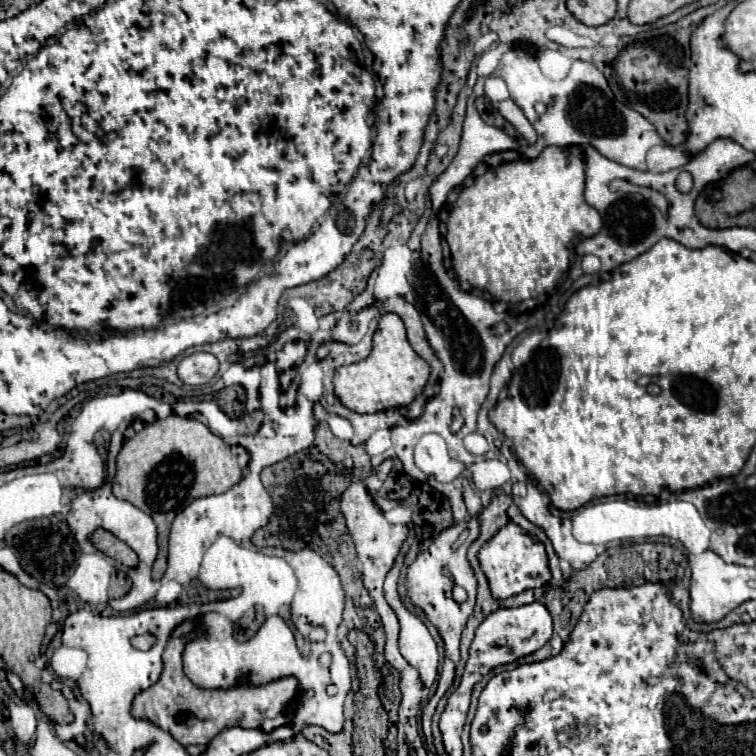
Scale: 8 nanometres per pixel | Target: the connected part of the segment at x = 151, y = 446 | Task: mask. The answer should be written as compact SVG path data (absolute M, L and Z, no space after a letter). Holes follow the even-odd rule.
M168 416L144 426L142 432L134 434L124 442L116 458L116 476L112 482L112 494L120 500L132 502L142 512L150 514L158 526L158 556L152 566L152 578L160 580L166 570L168 552L168 530L178 512L196 498L222 494L230 490L240 478L250 456L240 445L226 446L220 436L212 434L202 422L194 418ZM216 486L216 490L214 490Z

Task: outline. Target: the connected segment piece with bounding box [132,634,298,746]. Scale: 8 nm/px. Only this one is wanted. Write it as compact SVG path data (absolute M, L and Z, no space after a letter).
M192 634L170 638L162 654L164 674L154 686L150 686L148 690L140 692L134 698L132 702L134 718L150 720L152 724L158 724L162 730L170 732L174 740L178 740L182 746L210 744L210 740L224 728L230 728L230 726L258 728L264 718L276 718L286 708L286 704L296 698L296 692L298 692L296 678L280 678L266 686L240 684L228 690L196 688L182 672L182 648L190 640L190 636Z

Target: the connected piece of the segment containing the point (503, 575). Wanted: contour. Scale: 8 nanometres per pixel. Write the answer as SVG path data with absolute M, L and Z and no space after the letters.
M506 524L500 528L480 550L478 550L480 566L488 578L490 592L496 600L506 600L514 594L520 594L530 588L540 588L550 580L548 570L548 556L544 550L544 544L524 532L518 524Z

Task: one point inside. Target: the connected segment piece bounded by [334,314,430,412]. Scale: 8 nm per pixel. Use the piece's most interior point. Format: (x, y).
(393, 375)

